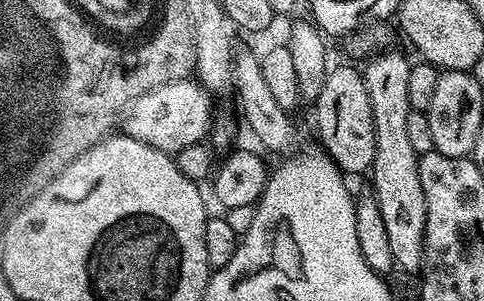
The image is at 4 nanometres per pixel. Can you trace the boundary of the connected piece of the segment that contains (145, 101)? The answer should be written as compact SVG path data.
M195 80L178 83L177 85L168 85L168 88L159 89L159 92L146 93L141 92L133 102L130 112L123 118L122 129L125 134L158 151L169 155L177 155L183 148L199 146L199 141L209 136L213 128L212 121L212 101L209 90L201 87Z

